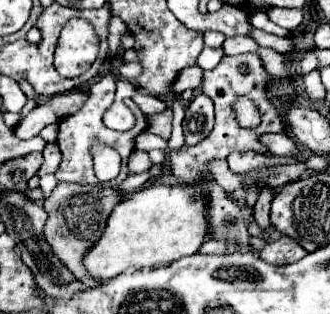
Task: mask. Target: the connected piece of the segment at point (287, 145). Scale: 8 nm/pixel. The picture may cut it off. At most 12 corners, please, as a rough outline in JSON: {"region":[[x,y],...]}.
{"region":[[265,134],[273,156],[299,156],[295,140],[287,134]]}

